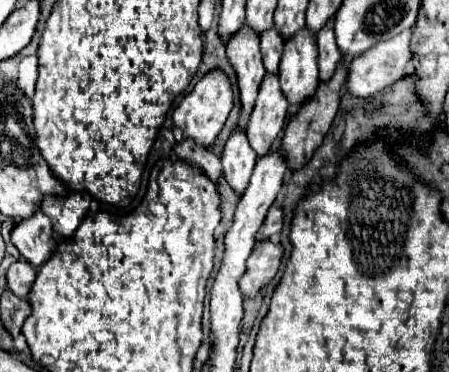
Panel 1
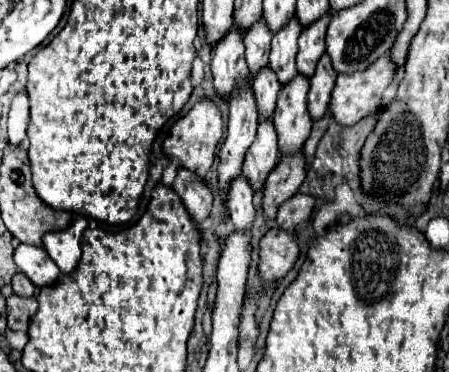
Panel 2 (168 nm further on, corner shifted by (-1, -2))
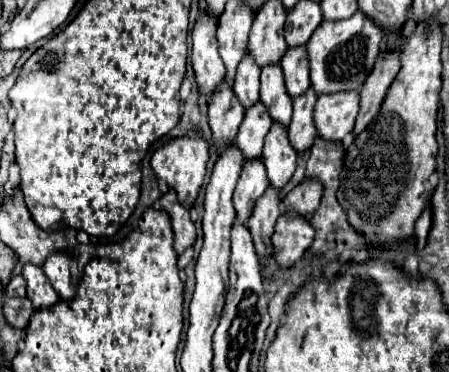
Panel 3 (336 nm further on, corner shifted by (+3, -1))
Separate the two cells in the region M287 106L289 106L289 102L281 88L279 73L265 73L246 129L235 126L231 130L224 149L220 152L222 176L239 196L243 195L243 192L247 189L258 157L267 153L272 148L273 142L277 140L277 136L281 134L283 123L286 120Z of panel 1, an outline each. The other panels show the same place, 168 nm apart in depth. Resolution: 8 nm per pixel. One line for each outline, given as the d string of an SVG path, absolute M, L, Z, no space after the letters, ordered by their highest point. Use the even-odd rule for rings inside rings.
M265 73L246 127L248 141L257 157L267 153L281 134L287 106L289 102L281 88L279 73Z
M235 126L231 130L220 156L222 176L239 196L243 195L249 184L256 160L258 160L257 153L251 149L246 129Z

